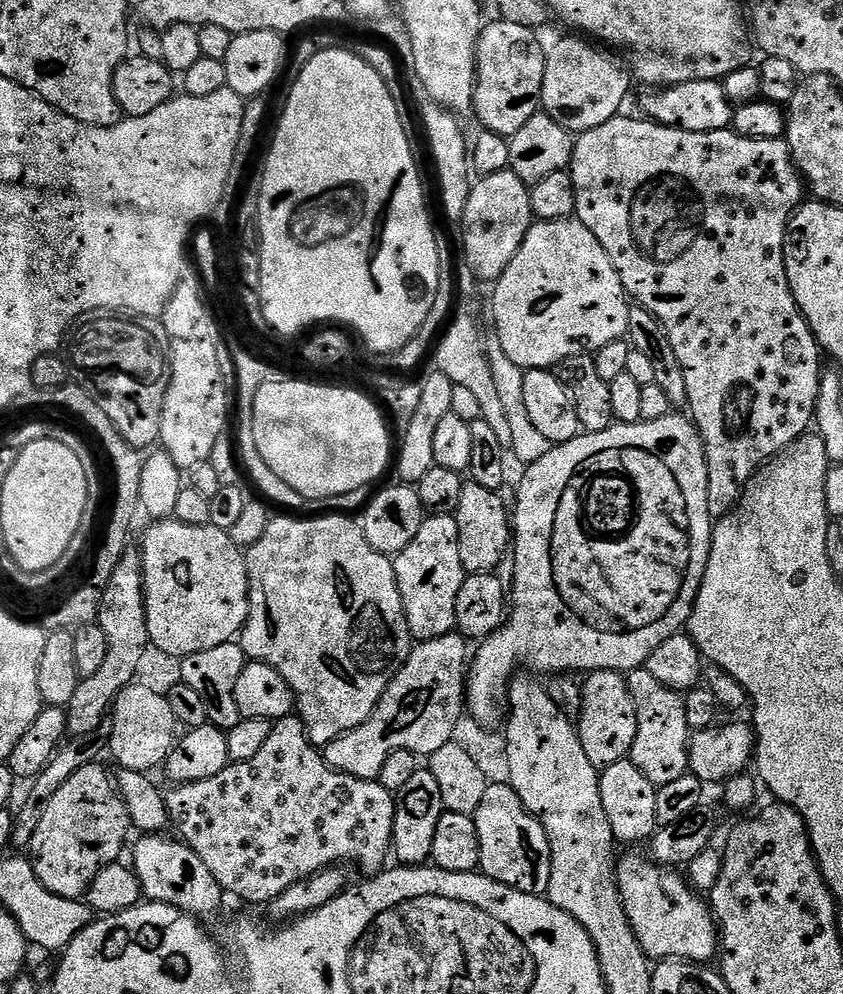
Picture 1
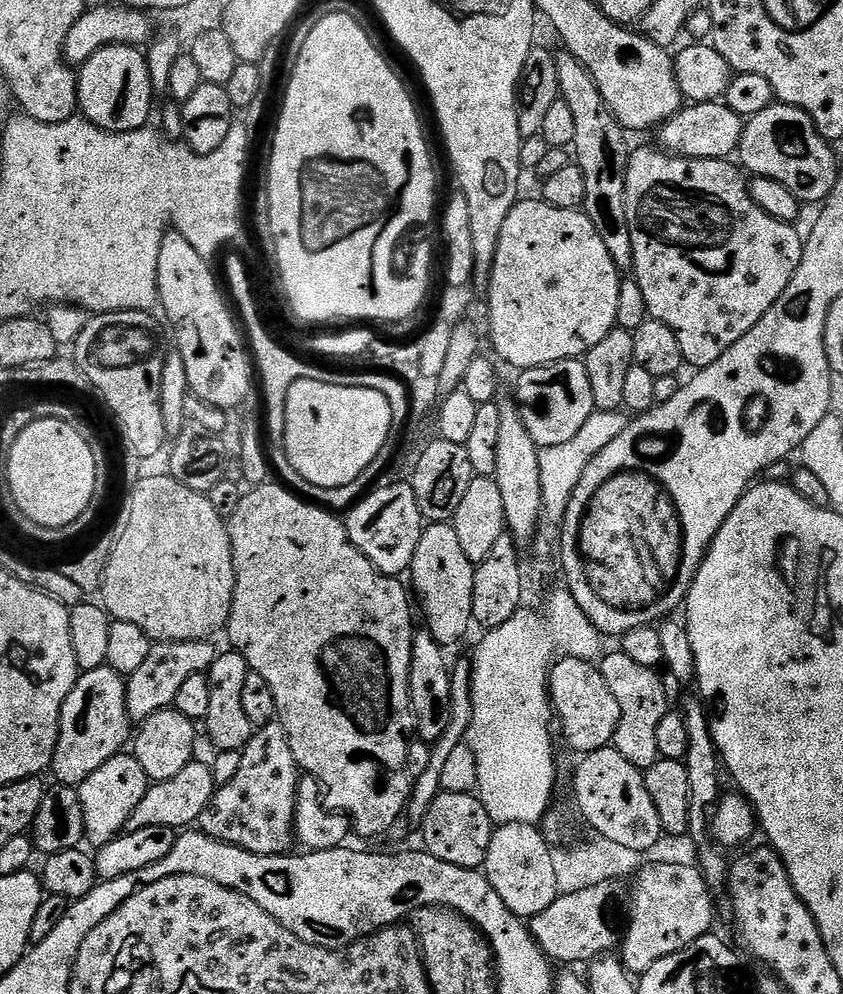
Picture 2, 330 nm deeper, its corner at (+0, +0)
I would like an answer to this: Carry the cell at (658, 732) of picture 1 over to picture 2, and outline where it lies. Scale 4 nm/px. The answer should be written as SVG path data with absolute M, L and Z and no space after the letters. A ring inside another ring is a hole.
M619 650L609 651L599 661L598 667L602 678L610 686L610 694L618 698L620 714L619 730L615 734L612 746L635 768L647 771L659 759L657 754L658 724L670 710L668 696L660 678L660 672L654 668L641 666L638 662L626 658L626 654Z

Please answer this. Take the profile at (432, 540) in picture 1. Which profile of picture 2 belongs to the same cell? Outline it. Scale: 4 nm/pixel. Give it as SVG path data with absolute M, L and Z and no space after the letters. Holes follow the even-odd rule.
M432 522L429 523L419 540L418 549L414 554L414 562L411 563L408 574L412 576L411 587L414 591L415 599L418 601L418 608L424 611L426 630L440 643L441 646L456 644L468 632L468 627L473 627L473 592L475 565L472 564L463 553L462 545L459 543L458 534L455 533L451 523Z

